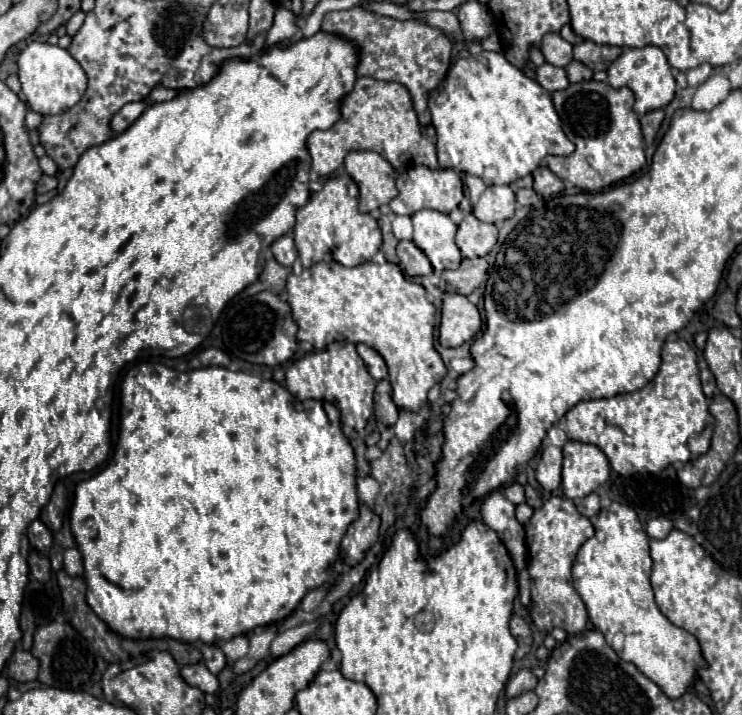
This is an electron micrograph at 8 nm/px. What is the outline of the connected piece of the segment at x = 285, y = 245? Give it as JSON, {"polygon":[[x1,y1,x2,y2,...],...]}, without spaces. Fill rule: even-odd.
{"polygon":[[282,235,280,239,276,239,270,247,274,259,284,265,284,267,292,267,294,259,298,257,298,251,296,251,296,245,294,245,294,239,290,235]]}

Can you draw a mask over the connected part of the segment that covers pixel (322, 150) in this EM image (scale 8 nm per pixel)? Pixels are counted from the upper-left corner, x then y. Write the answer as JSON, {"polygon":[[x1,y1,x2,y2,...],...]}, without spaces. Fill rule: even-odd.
{"polygon":[[358,77,352,93,342,103,342,119,328,131,314,131,308,137,308,151,312,155,312,171,320,177,334,173,350,151,376,151,380,153,398,173,408,171,416,165,438,169,436,147,422,133,410,91,402,83,378,81,372,77]]}

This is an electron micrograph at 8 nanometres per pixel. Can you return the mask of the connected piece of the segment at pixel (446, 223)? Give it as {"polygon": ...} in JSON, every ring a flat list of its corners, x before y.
{"polygon":[[422,209,412,215,414,225,414,243,430,259,436,273,444,269,458,269,462,255,454,241,456,225,444,213]]}

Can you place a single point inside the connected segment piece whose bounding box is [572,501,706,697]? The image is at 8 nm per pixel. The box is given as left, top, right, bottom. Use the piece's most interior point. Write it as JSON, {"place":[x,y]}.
{"place":[612,571]}

